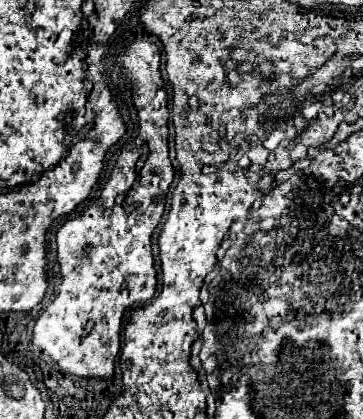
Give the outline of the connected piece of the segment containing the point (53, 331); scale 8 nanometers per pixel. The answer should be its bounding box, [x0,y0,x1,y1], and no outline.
[33,40,173,378]

